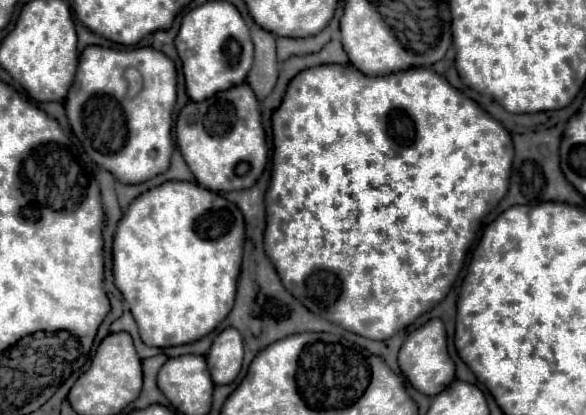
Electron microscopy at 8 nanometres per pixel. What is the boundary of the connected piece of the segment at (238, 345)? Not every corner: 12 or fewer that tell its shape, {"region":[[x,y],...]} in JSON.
{"region":[[236,328],[222,330],[206,354],[214,384],[240,374],[244,344]]}

